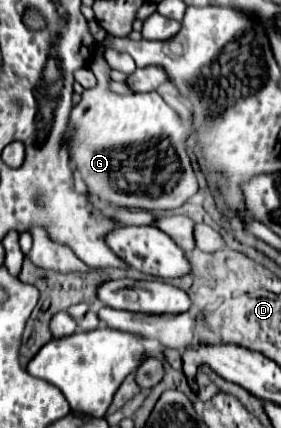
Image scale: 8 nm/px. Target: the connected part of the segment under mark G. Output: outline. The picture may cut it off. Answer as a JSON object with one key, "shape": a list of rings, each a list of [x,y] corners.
{"shape":[[[102,54],[92,60],[90,68],[98,78],[98,86],[84,90],[82,100],[74,106],[74,136],[66,138],[70,160],[82,176],[88,196],[98,196],[100,200],[126,208],[180,208],[198,192],[196,174],[184,148],[190,132],[158,92],[124,96],[110,92],[110,66]]]}

